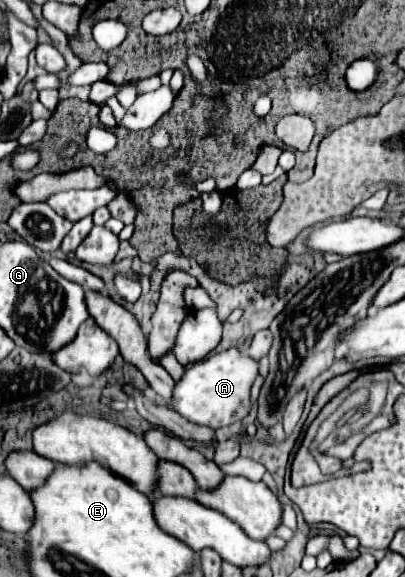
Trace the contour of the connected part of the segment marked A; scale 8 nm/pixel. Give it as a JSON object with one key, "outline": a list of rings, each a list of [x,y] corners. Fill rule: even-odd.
{"outline":[[[230,348],[226,352],[218,352],[206,360],[200,360],[198,364],[186,366],[182,380],[174,384],[172,398],[170,400],[158,398],[158,404],[178,412],[182,418],[194,424],[218,430],[236,420],[242,420],[250,412],[250,386],[256,374],[258,362],[248,356],[242,356],[236,348]]]}

